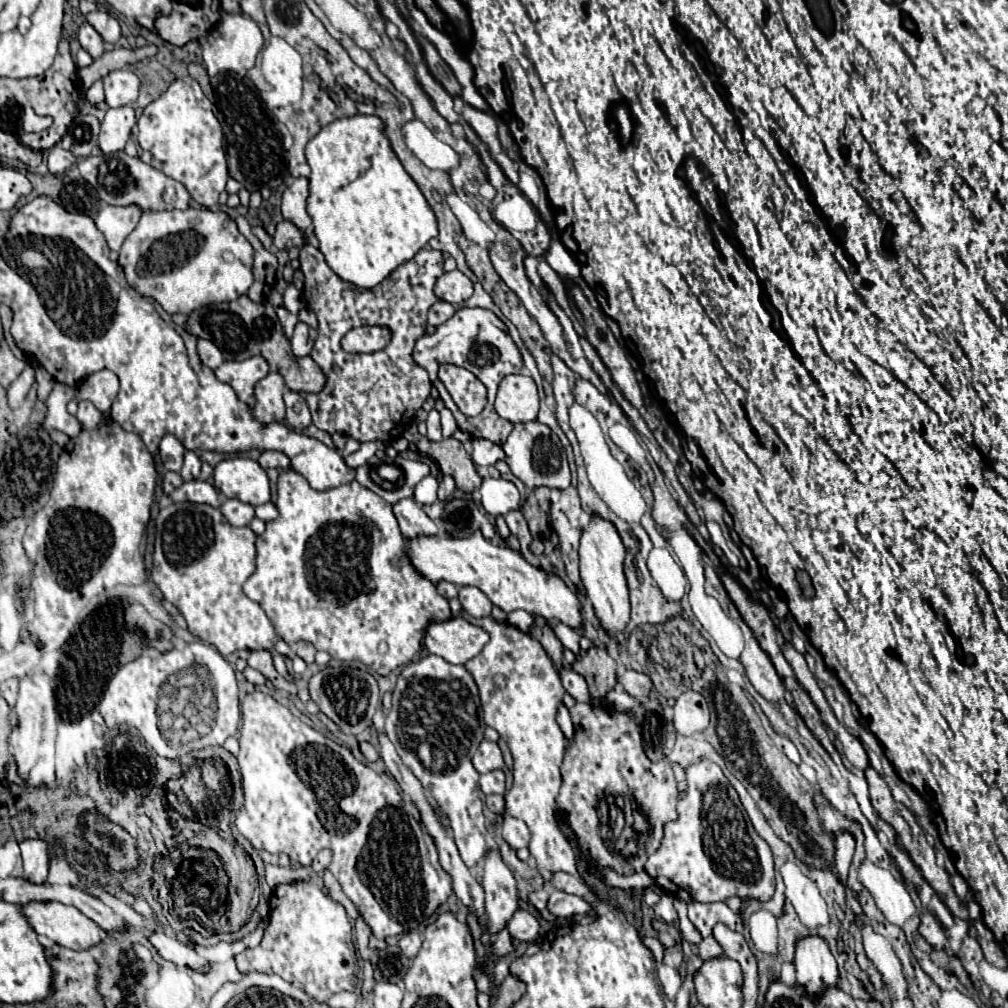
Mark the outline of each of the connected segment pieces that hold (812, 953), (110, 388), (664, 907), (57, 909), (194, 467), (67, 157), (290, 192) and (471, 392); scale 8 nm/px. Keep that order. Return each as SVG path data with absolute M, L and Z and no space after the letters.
M809 935L799 939L793 963L797 971L797 983L803 985L811 995L825 991L827 987L837 987L837 963L823 937Z
M101 369L85 377L85 381L81 381L81 385L75 391L75 397L91 401L99 411L107 413L113 399L117 397L117 391L119 391L117 375L109 369Z
M663 895L661 901L659 901L659 905L655 905L653 909L655 909L657 917L661 917L665 923L677 921L677 911L675 911L675 907L673 907L673 899L671 899L669 895Z
M29 901L21 905L21 913L35 933L49 937L51 941L81 951L99 943L99 927L79 909L57 901Z
M187 451L185 453L185 463L183 463L183 469L181 469L183 481L197 479L199 477L199 471L201 471L201 459L193 451Z
M55 145L55 147L49 149L49 159L47 159L47 163L49 163L49 173L53 173L53 175L65 173L75 161L77 161L77 159L73 157L73 153L61 149L59 145Z
M297 177L293 181L293 185L285 189L283 205L281 205L283 217L287 221L295 223L303 231L313 229L311 217L307 215L307 197L309 197L309 179L307 177Z
M441 365L439 379L445 383L447 391L451 393L461 413L475 417L487 405L485 385L477 377L473 377L473 373L469 373L467 369L461 369L457 365Z

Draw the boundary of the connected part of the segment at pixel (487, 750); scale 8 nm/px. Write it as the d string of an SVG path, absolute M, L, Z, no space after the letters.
M483 741L477 749L477 753L473 755L473 767L479 773L489 773L495 769L503 769L503 755L497 743L493 741Z

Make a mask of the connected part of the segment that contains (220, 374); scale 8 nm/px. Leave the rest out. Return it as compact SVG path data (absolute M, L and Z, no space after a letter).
M251 357L245 361L225 361L215 369L217 379L229 383L235 389L237 397L249 407L255 405L253 399L255 383L263 379L267 373L269 373L269 365L263 357Z

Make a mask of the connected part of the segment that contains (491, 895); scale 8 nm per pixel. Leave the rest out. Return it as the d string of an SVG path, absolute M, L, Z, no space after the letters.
M491 847L485 853L481 885L485 889L485 909L487 909L489 929L499 931L509 923L519 903L517 903L515 877L501 859L497 847Z

